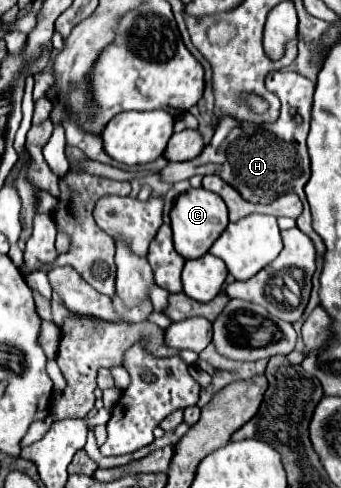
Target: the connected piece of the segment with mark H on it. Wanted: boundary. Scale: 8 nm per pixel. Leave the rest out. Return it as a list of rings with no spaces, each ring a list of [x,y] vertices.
[[[273,71],[267,77],[267,89],[275,93],[281,101],[281,115],[275,123],[251,125],[235,121],[233,117],[221,117],[211,143],[191,161],[173,163],[169,161],[161,171],[159,179],[165,183],[177,183],[191,179],[193,175],[219,175],[225,183],[239,191],[239,195],[251,203],[271,203],[283,193],[297,193],[305,205],[303,215],[297,219],[297,227],[311,237],[317,249],[317,257],[323,259],[325,243],[311,227],[311,211],[305,199],[305,183],[309,181],[309,153],[307,153],[307,133],[311,121],[311,103],[315,83],[295,71]]]

